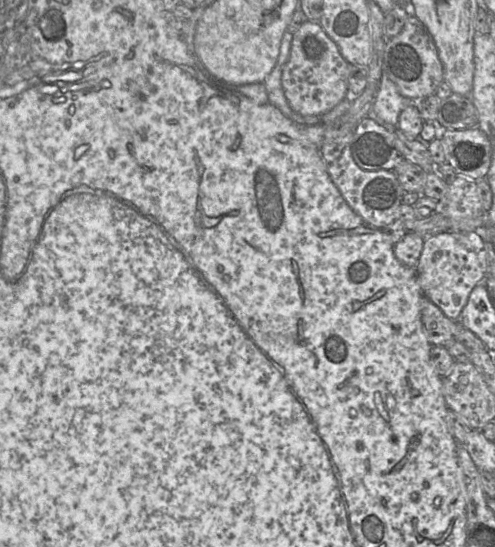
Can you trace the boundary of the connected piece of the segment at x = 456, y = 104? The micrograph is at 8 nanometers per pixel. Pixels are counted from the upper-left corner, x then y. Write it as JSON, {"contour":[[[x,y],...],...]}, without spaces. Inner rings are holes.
{"contour":[[[455,93],[440,100],[435,121],[447,130],[470,129],[478,126],[477,112],[470,98]]]}

